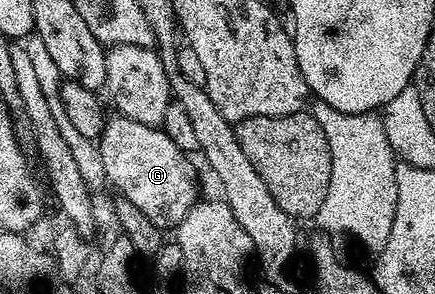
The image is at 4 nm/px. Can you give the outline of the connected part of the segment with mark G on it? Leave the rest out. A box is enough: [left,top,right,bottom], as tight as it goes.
[96,115,199,231]

